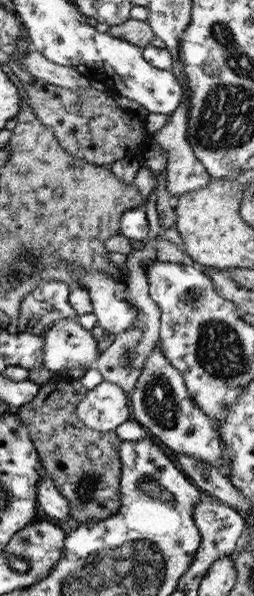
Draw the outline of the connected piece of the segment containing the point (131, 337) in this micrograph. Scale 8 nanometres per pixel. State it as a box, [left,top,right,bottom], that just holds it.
[94,237,183,396]

